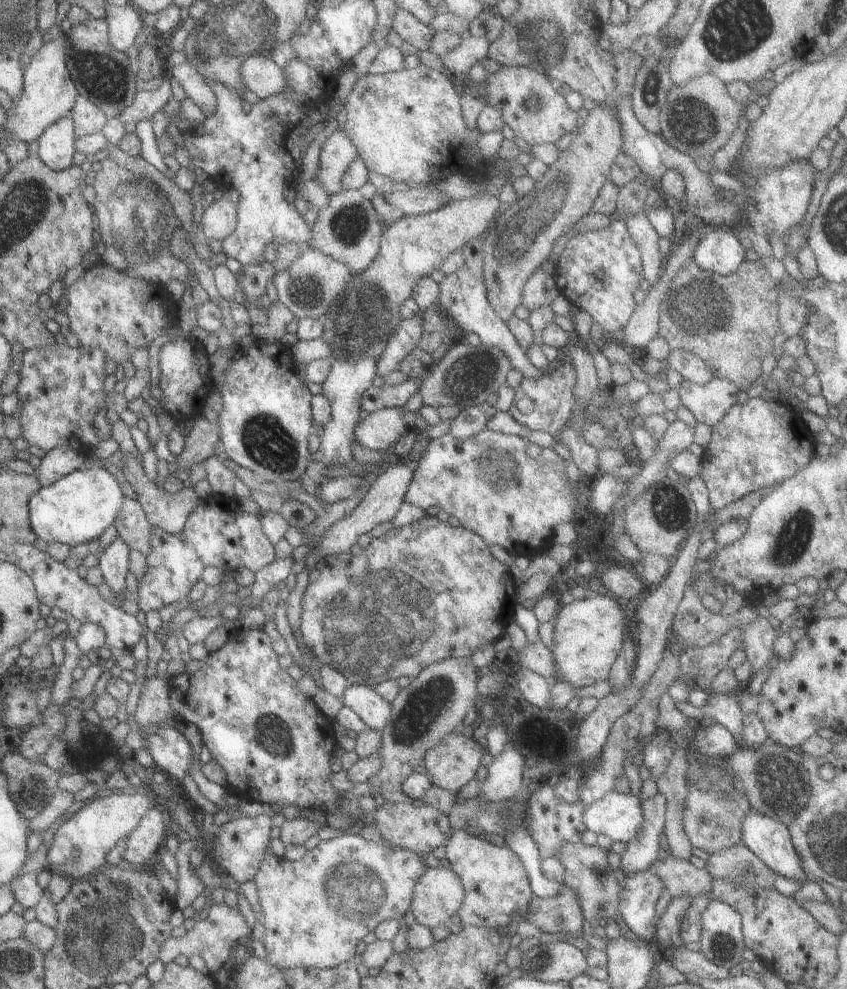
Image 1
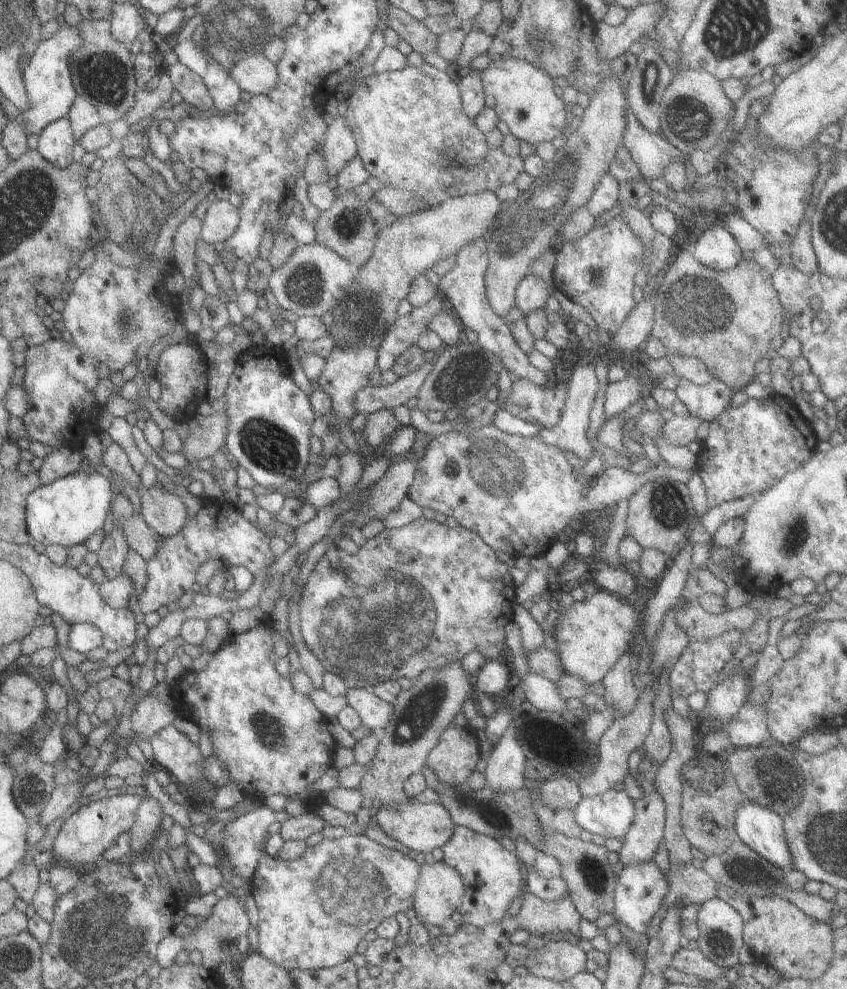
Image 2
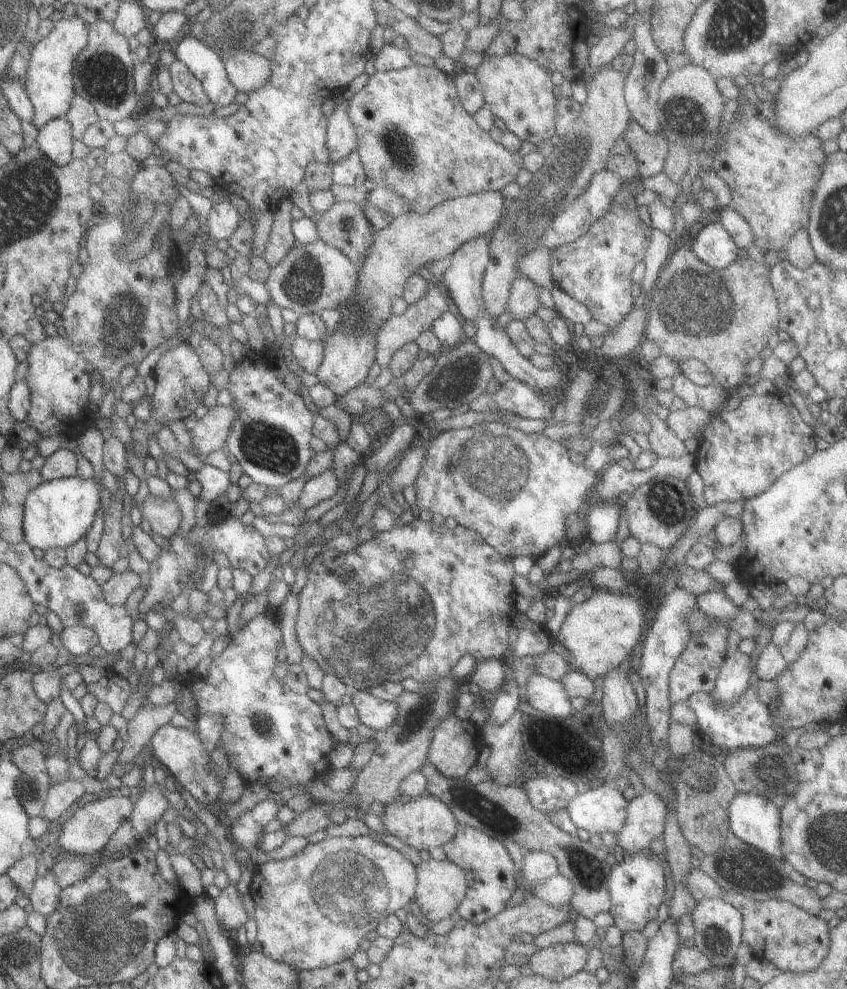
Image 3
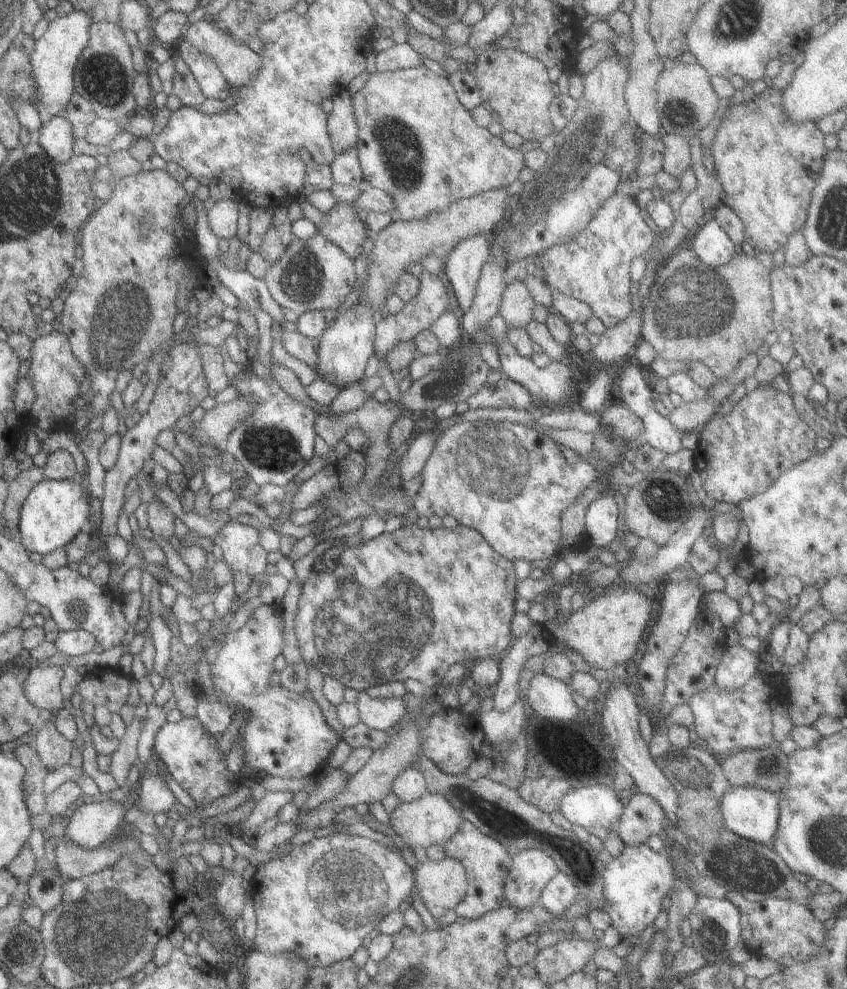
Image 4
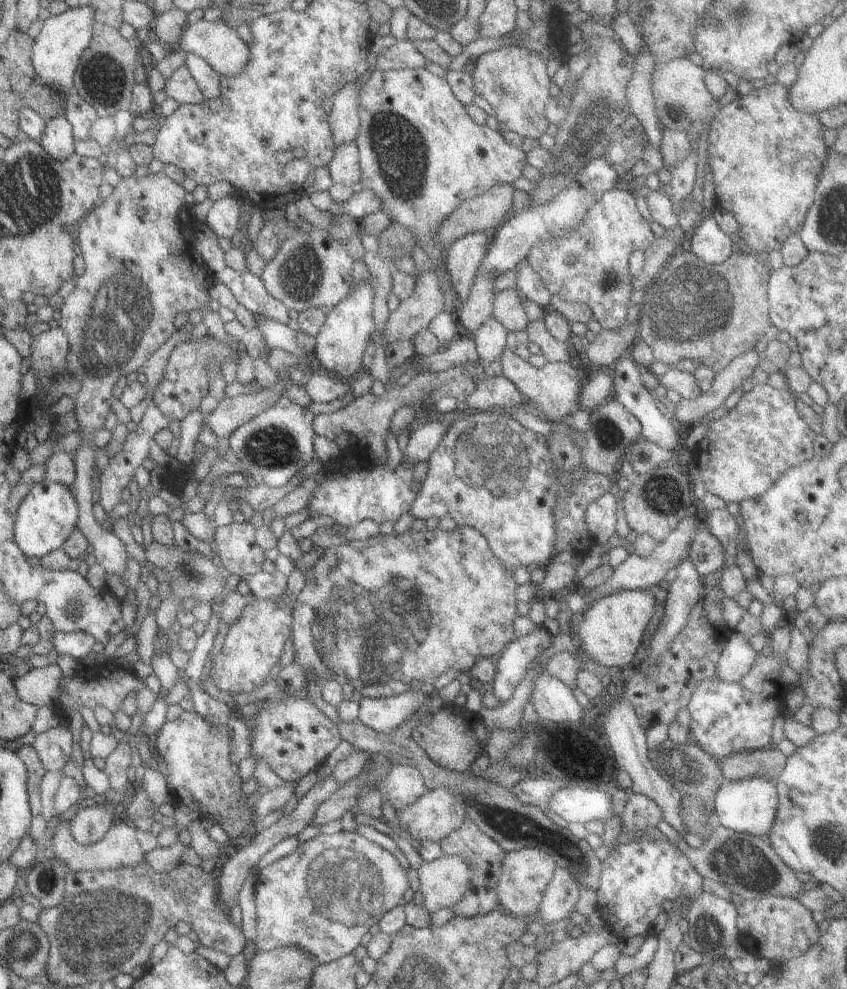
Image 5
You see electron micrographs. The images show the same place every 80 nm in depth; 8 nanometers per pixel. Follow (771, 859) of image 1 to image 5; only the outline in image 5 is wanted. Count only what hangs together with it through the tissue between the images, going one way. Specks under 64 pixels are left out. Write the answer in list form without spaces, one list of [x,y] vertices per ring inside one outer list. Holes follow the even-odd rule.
[[[749,776],[740,780],[724,779],[712,799],[716,823],[734,832],[763,836],[769,832],[778,804],[776,782],[761,776]]]

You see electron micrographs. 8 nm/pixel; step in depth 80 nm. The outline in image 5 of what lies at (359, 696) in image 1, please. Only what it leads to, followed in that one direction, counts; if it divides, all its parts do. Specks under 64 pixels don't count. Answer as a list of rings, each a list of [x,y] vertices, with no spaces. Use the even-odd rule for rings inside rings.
[[[406,690],[404,693],[381,698],[358,700],[357,720],[378,733],[394,732],[401,729],[407,719],[431,695],[431,690],[422,692]]]

